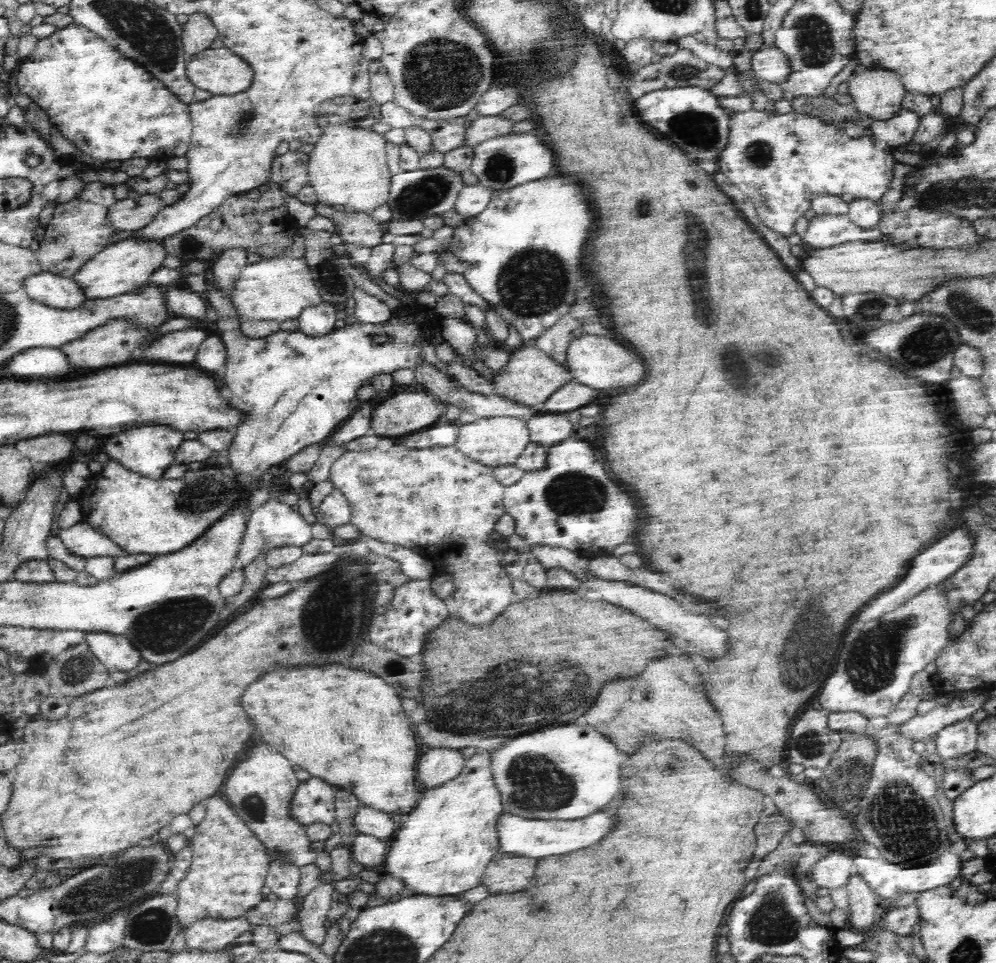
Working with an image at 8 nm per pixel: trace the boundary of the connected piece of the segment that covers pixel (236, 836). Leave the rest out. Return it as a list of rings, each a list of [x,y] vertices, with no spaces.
[[[212,794],[204,800],[206,812],[204,819],[195,826],[195,835],[190,841],[194,853],[190,874],[178,884],[178,906],[175,915],[182,928],[192,920],[200,917],[238,918],[249,908],[256,906],[261,900],[269,872],[271,858],[266,843],[260,839],[258,833],[252,831],[246,821],[238,815],[232,803],[224,794]]]

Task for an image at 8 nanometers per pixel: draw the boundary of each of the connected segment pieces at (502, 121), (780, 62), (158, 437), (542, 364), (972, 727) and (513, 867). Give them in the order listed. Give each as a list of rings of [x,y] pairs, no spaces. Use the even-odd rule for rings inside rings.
[[[498,115],[478,118],[464,130],[464,140],[459,146],[474,150],[476,146],[480,146],[488,140],[509,135],[512,133],[512,125],[512,121]]]
[[[762,43],[751,53],[751,68],[759,78],[775,83],[785,80],[789,64],[785,54],[775,43]]]
[[[157,424],[139,426],[110,436],[104,444],[104,452],[110,454],[110,460],[116,461],[124,468],[148,480],[157,481],[164,478],[166,470],[175,464],[175,454],[183,440],[183,432],[172,427]]]
[[[524,343],[518,348],[509,349],[508,360],[493,373],[489,381],[491,392],[520,406],[532,408],[541,407],[544,399],[555,391],[559,384],[570,382],[572,378],[564,366],[556,366],[551,358],[542,354],[531,343]]]
[[[970,718],[940,728],[933,736],[938,756],[944,760],[958,760],[976,752],[980,724]]]
[[[498,852],[492,856],[492,860],[487,864],[482,877],[482,884],[486,884],[490,892],[512,892],[512,888],[522,888],[524,884],[528,884],[528,880],[532,880],[532,868],[534,866],[536,866],[536,859],[534,858]]]

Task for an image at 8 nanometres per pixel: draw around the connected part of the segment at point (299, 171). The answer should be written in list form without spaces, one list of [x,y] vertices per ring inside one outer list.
[[[291,148],[288,153],[275,157],[269,179],[278,183],[281,189],[295,195],[302,185],[308,183],[308,162],[309,155],[296,148]]]

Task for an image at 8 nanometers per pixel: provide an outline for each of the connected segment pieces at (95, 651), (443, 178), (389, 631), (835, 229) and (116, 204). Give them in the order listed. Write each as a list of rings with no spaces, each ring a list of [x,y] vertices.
[[[87,632],[84,635],[88,653],[109,673],[118,670],[135,673],[135,668],[142,662],[140,652],[127,636],[109,632]]]
[[[442,166],[429,170],[419,169],[413,172],[400,172],[391,178],[387,204],[392,217],[422,220],[426,216],[443,214],[452,210],[455,196],[463,186],[461,174],[444,170]]]
[[[432,579],[410,580],[406,584],[392,586],[392,600],[386,614],[375,615],[366,630],[368,642],[402,658],[421,655],[425,632],[448,616],[444,601],[432,594],[431,582]]]
[[[818,215],[810,220],[802,240],[813,250],[826,250],[844,242],[882,241],[878,229],[866,233],[856,228],[849,218],[839,216]]]
[[[130,190],[125,199],[115,200],[106,207],[105,224],[114,233],[138,230],[148,224],[162,207],[158,195]]]

